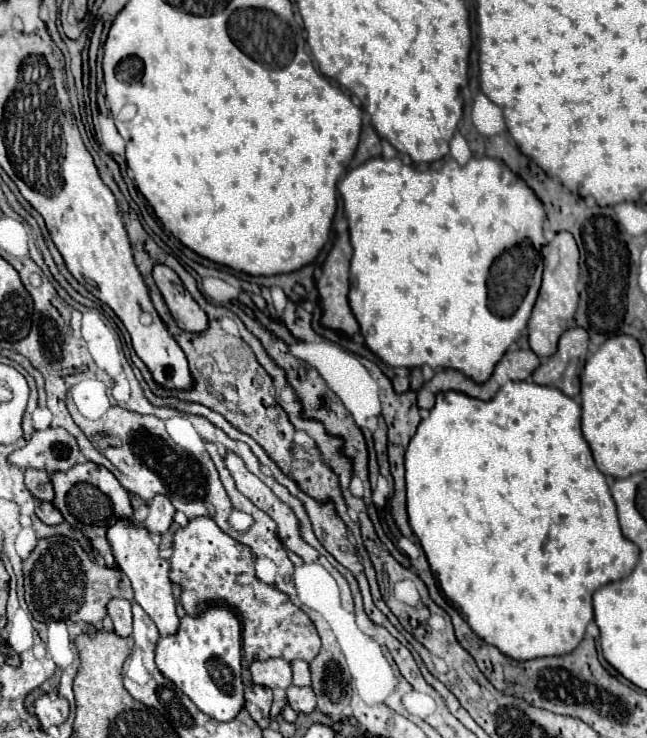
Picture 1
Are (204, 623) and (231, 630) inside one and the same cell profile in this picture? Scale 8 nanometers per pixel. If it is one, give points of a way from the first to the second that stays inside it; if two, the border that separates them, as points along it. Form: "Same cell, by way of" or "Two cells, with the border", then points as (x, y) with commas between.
Same cell, by way of (234, 629)

